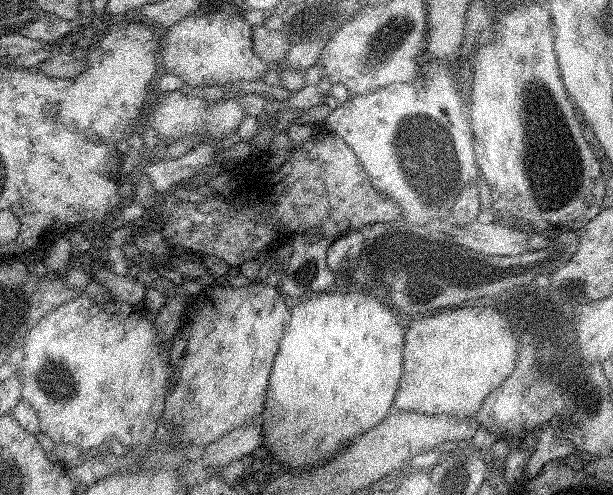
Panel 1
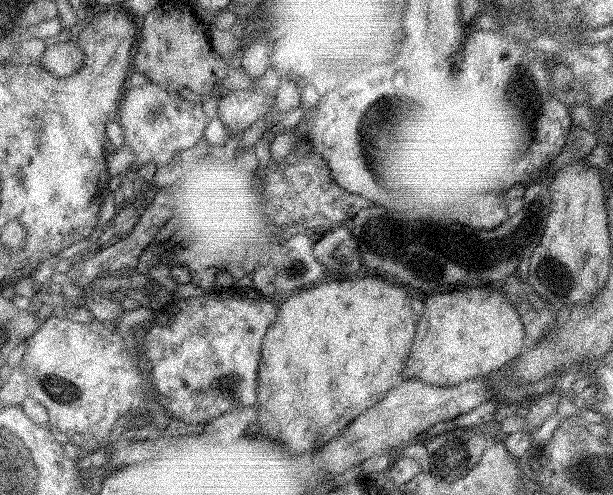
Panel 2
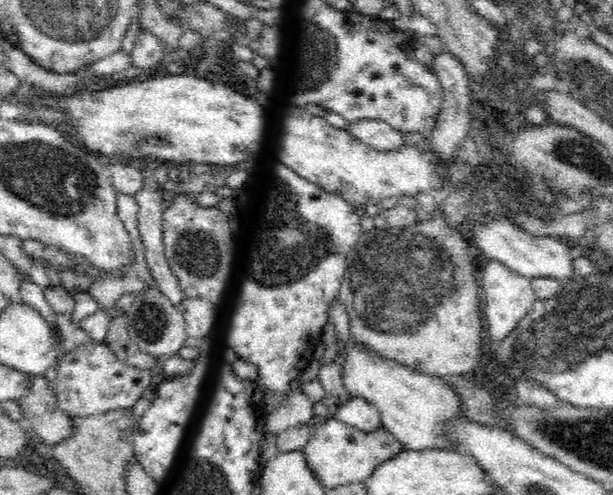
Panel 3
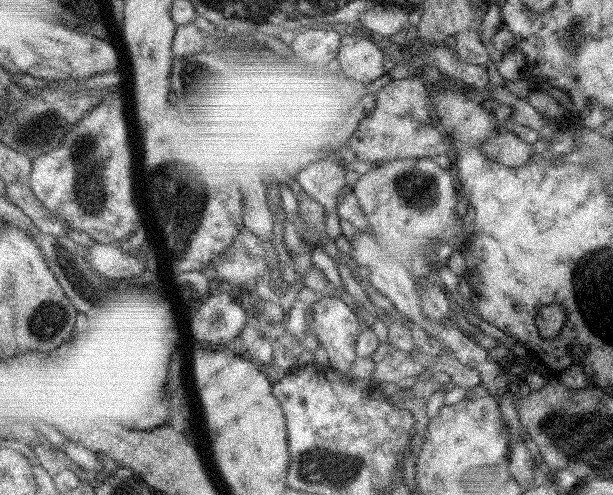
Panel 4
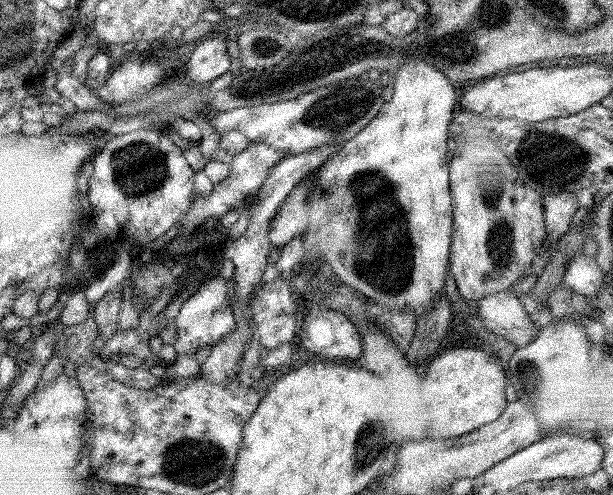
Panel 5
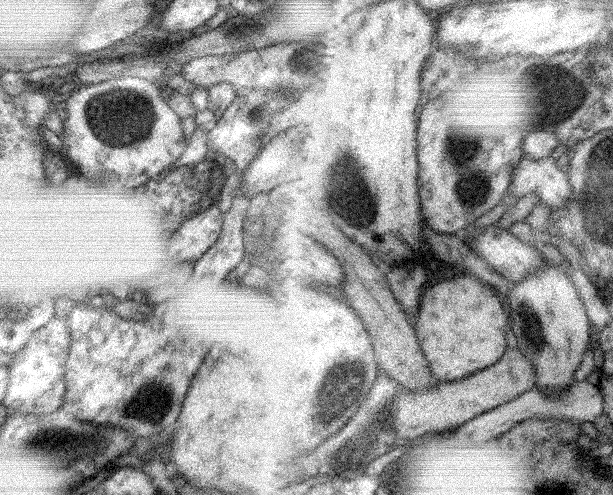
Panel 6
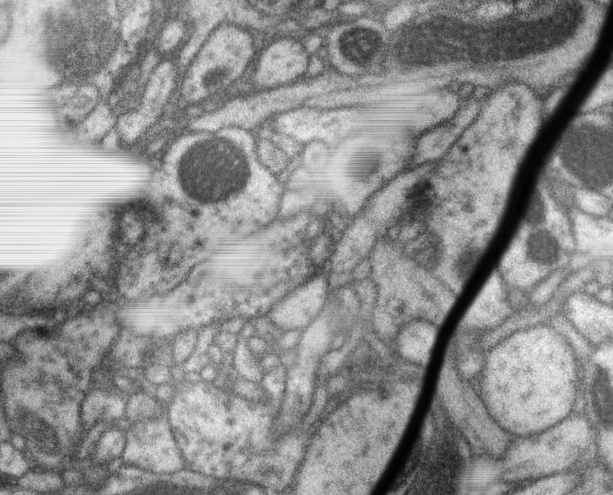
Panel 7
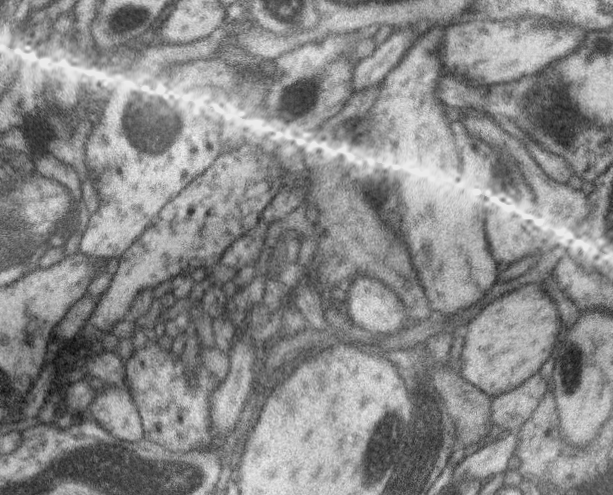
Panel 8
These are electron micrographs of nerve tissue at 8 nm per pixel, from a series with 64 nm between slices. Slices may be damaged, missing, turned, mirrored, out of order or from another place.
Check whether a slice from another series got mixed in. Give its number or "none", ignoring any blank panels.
3

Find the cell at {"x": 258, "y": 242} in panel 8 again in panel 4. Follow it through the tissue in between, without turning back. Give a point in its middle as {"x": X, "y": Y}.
{"x": 331, "y": 321}

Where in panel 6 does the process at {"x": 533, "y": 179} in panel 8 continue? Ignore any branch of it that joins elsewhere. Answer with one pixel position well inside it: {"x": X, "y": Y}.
{"x": 532, "y": 177}

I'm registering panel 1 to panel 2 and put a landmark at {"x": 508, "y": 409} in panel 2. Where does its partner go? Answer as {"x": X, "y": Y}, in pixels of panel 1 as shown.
{"x": 502, "y": 438}

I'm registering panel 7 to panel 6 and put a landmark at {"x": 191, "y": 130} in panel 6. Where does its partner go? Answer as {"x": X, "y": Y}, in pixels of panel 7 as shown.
{"x": 287, "y": 187}

